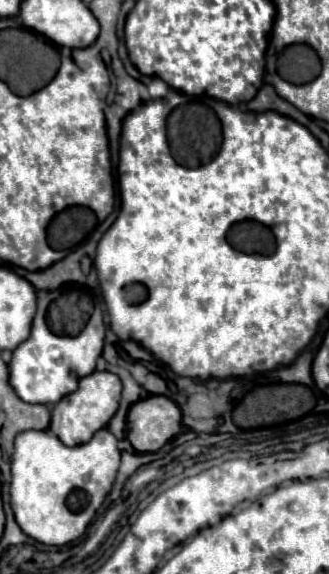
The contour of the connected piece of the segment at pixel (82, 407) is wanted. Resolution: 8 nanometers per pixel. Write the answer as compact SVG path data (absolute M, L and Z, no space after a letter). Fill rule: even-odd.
M95 371L79 381L79 387L75 393L63 397L53 407L49 431L53 435L57 435L63 445L69 445L69 447L83 445L93 437L93 433L97 433L99 429L103 429L109 423L109 419L117 411L119 397L121 397L119 377L115 373L109 373L109 371Z

